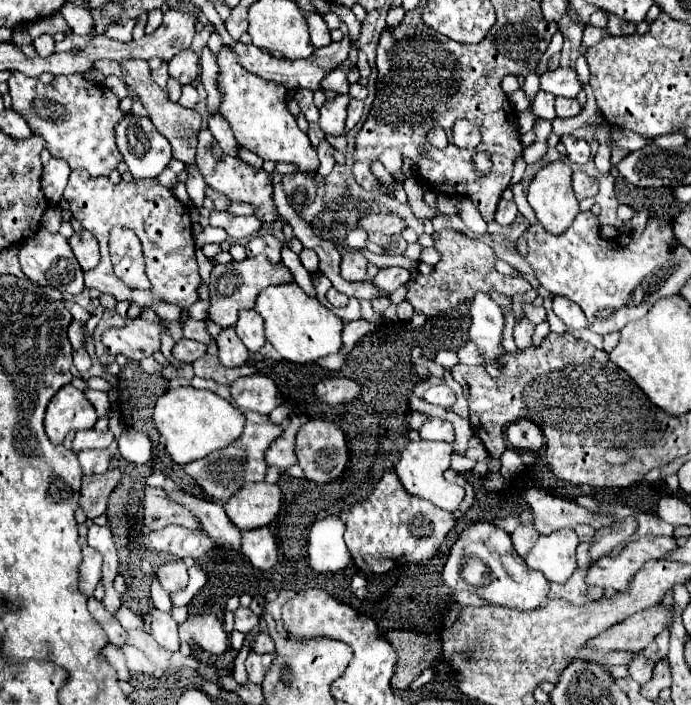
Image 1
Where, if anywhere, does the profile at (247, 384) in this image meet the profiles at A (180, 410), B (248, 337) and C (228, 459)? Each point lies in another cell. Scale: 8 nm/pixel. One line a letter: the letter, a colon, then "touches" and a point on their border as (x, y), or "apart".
A: touches (238, 408)
B: apart
C: touches (256, 412)

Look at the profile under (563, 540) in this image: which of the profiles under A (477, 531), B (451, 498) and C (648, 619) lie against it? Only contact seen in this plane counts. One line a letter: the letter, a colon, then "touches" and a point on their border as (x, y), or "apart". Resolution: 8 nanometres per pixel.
A: touches (537, 570)
B: apart
C: apart

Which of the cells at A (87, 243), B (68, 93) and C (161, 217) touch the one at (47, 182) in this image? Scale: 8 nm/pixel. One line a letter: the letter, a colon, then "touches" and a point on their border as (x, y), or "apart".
A: apart
B: touches (65, 160)
C: touches (67, 183)

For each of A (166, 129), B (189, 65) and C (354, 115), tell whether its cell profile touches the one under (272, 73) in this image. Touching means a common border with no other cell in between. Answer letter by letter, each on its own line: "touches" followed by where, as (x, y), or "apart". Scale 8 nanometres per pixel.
A: apart
B: apart
C: apart

